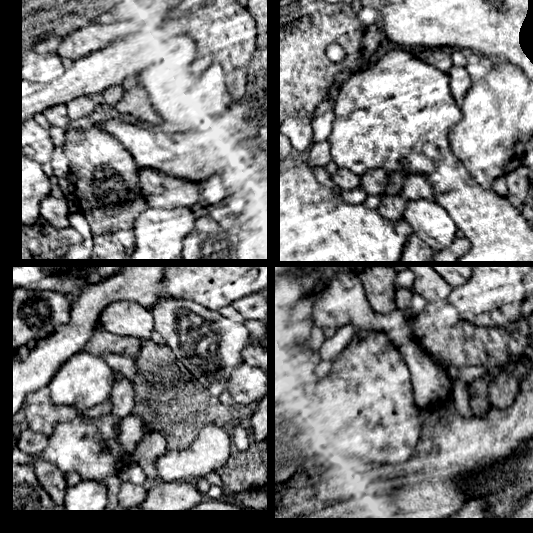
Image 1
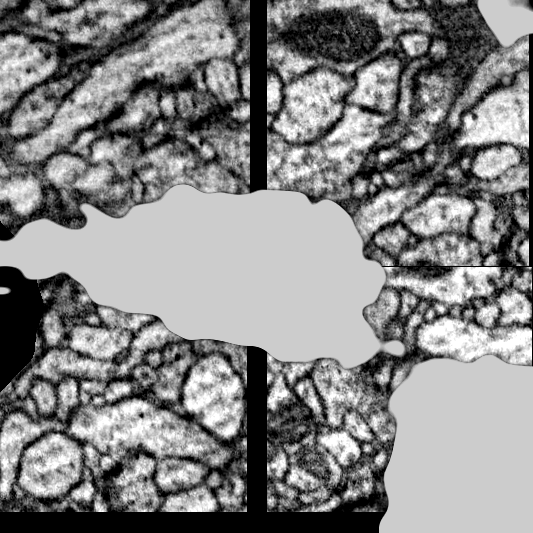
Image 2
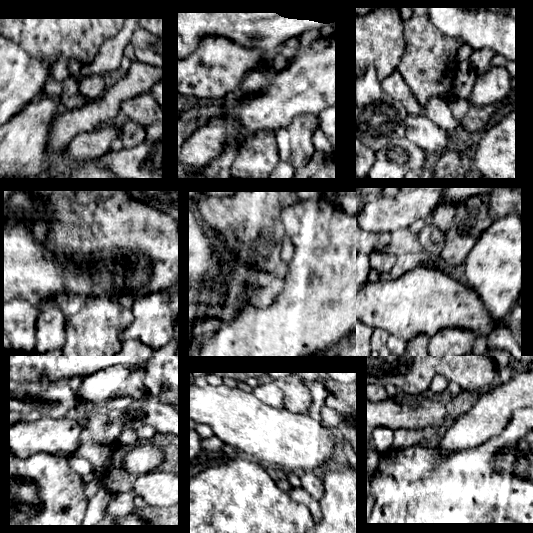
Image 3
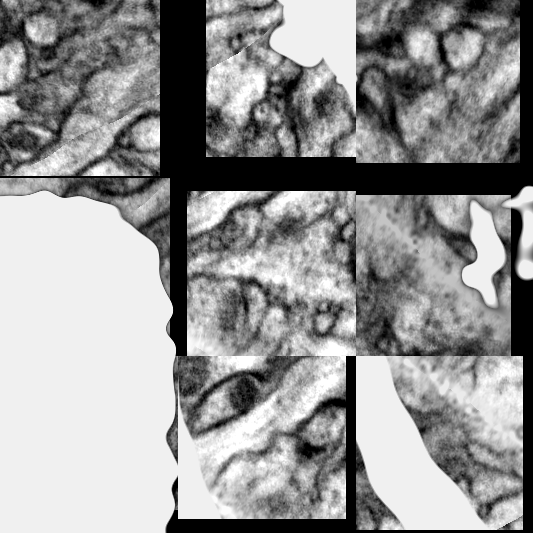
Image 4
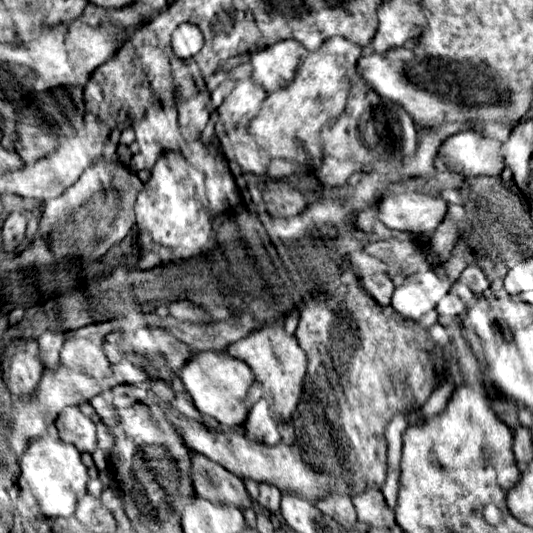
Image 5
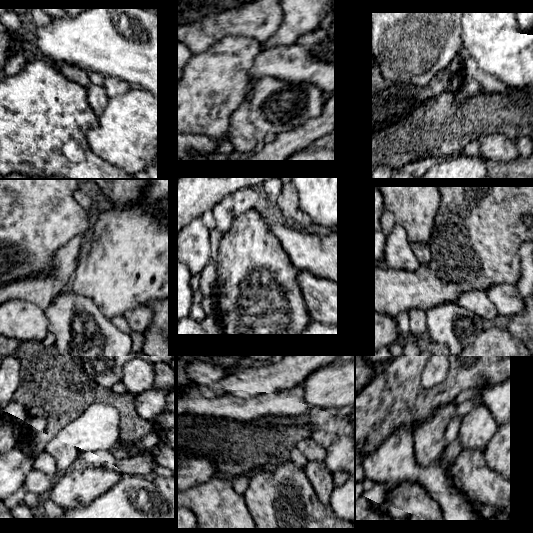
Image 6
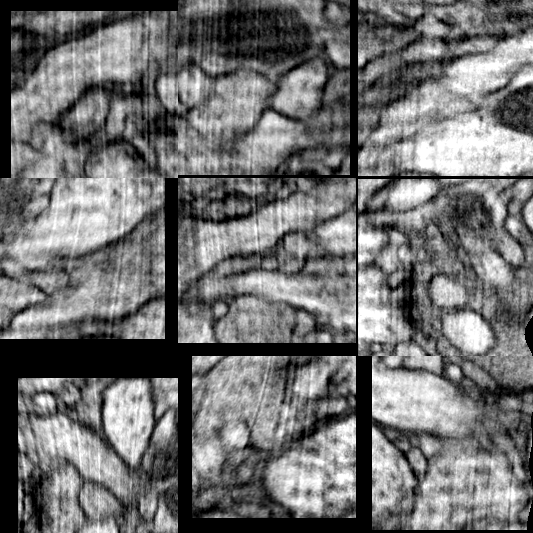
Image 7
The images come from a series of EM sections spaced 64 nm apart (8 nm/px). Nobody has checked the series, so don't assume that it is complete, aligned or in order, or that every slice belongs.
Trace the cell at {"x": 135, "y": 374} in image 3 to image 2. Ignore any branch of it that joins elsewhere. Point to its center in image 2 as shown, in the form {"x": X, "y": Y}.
{"x": 522, "y": 178}

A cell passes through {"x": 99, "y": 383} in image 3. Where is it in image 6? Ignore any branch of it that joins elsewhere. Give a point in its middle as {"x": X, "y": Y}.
{"x": 18, "y": 319}

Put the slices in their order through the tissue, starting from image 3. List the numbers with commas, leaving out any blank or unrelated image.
3, 2, 7, 4, 1, 6, 5

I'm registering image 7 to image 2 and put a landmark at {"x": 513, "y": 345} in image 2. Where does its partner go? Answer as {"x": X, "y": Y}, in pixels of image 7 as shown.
{"x": 418, "y": 388}

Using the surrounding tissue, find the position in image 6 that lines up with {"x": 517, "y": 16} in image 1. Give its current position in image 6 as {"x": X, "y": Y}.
{"x": 169, "y": 511}

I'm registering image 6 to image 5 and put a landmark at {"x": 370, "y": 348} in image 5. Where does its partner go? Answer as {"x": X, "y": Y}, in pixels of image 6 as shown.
{"x": 499, "y": 193}

